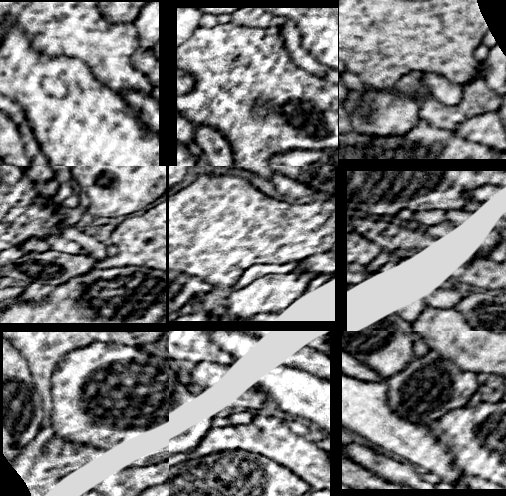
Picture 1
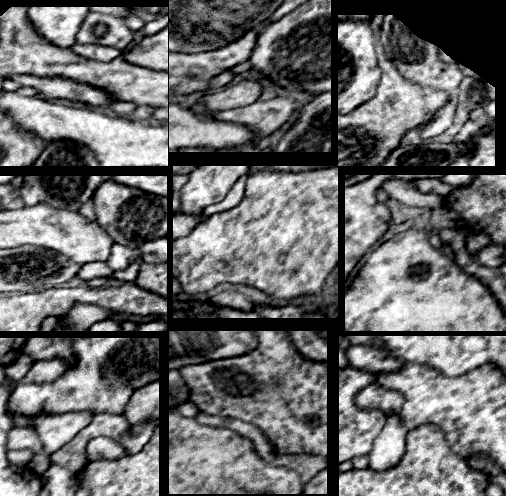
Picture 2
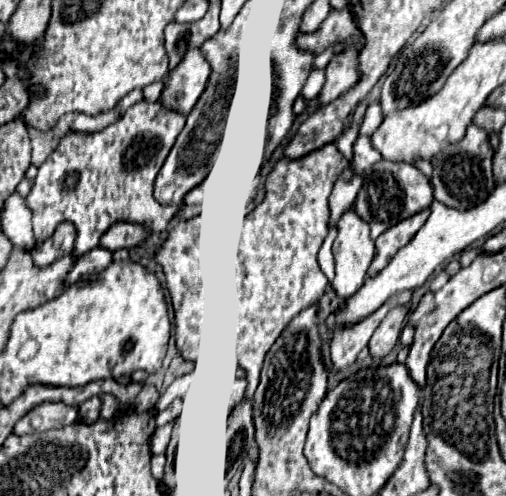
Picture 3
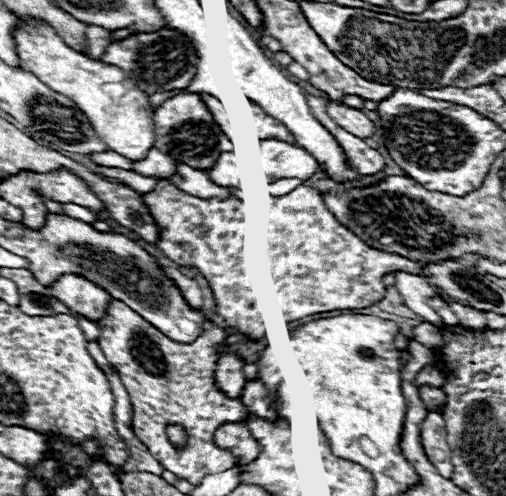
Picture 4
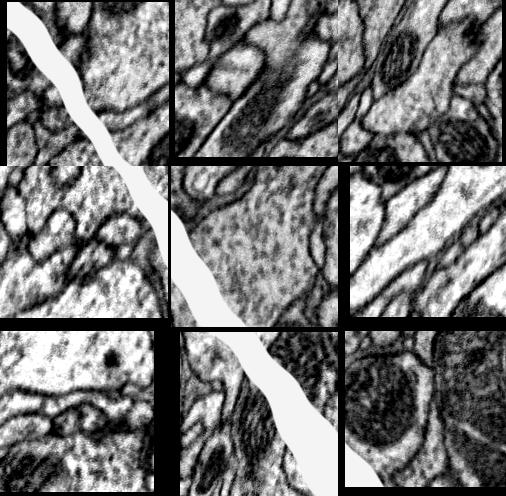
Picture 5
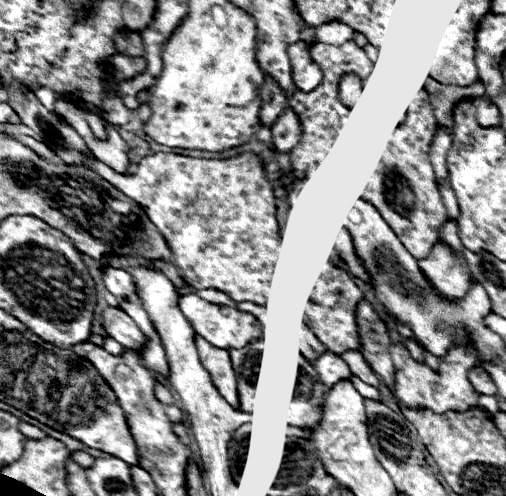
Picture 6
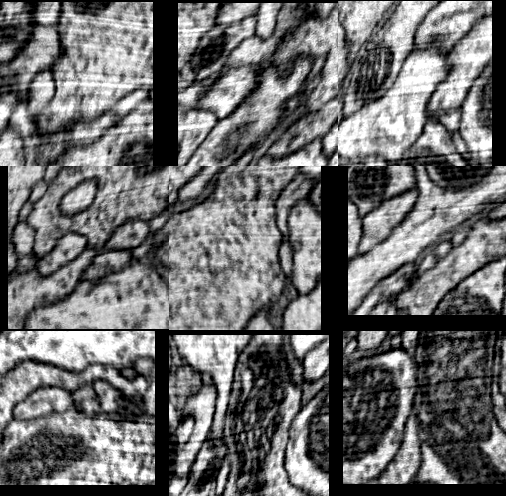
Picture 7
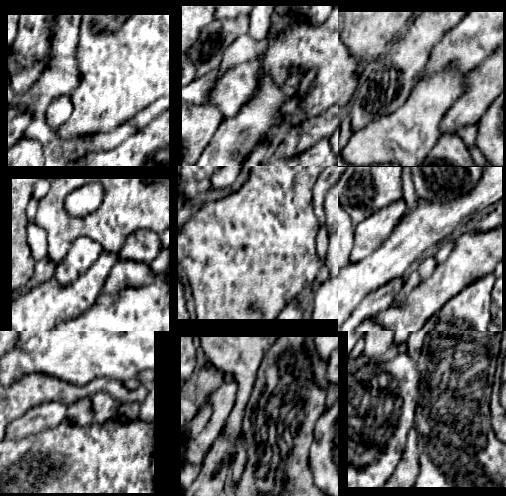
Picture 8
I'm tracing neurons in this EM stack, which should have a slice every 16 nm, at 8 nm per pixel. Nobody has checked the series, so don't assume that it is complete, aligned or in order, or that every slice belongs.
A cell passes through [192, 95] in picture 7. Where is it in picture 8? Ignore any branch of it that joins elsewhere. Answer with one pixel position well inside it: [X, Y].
[197, 93]

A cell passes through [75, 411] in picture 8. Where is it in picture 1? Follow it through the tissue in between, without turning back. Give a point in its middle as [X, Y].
[39, 172]

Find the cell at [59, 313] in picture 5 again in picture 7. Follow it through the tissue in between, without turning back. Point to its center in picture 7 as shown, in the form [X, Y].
[122, 323]

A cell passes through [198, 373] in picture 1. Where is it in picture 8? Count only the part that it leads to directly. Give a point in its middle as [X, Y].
[379, 338]

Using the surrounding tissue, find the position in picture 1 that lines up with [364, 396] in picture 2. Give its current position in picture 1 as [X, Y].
[188, 85]

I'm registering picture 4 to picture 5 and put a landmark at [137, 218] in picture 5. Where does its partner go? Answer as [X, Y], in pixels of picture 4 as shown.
[217, 361]

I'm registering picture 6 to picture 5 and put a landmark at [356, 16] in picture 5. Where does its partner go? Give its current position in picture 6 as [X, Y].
[451, 406]

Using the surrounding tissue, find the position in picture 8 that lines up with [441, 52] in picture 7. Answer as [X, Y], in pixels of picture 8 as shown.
[461, 72]

